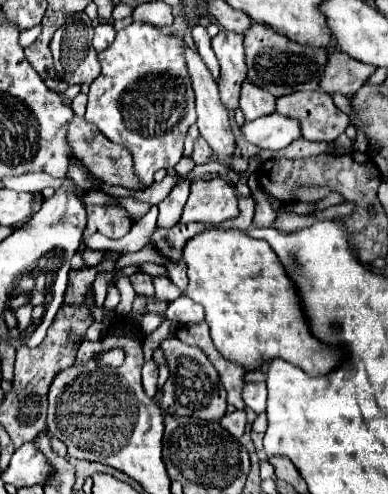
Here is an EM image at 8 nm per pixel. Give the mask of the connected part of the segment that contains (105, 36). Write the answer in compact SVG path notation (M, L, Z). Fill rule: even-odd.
M99 24L99 26L95 28L93 48L95 48L97 52L109 48L109 46L113 44L113 40L115 40L115 28L113 28L111 24Z

